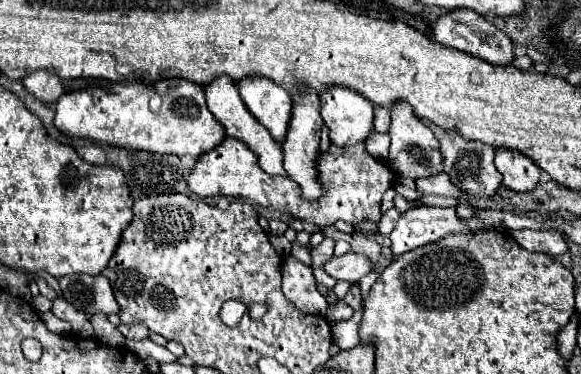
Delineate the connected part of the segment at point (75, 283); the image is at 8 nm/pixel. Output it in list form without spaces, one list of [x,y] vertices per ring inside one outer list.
[[[102,274],[62,276],[60,290],[62,290],[62,298],[68,300],[76,310],[82,310],[86,316],[92,316],[98,312],[112,314],[120,310],[114,298],[114,292],[110,288],[110,282]]]

